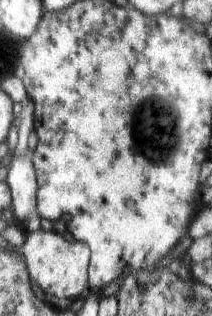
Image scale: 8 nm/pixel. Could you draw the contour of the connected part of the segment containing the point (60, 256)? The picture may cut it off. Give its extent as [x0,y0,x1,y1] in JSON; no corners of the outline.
[20,228,90,300]

